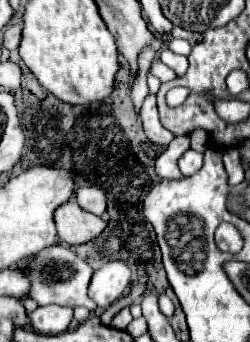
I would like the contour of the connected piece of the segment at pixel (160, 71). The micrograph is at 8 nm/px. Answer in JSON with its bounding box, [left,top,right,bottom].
[149,59,175,82]

